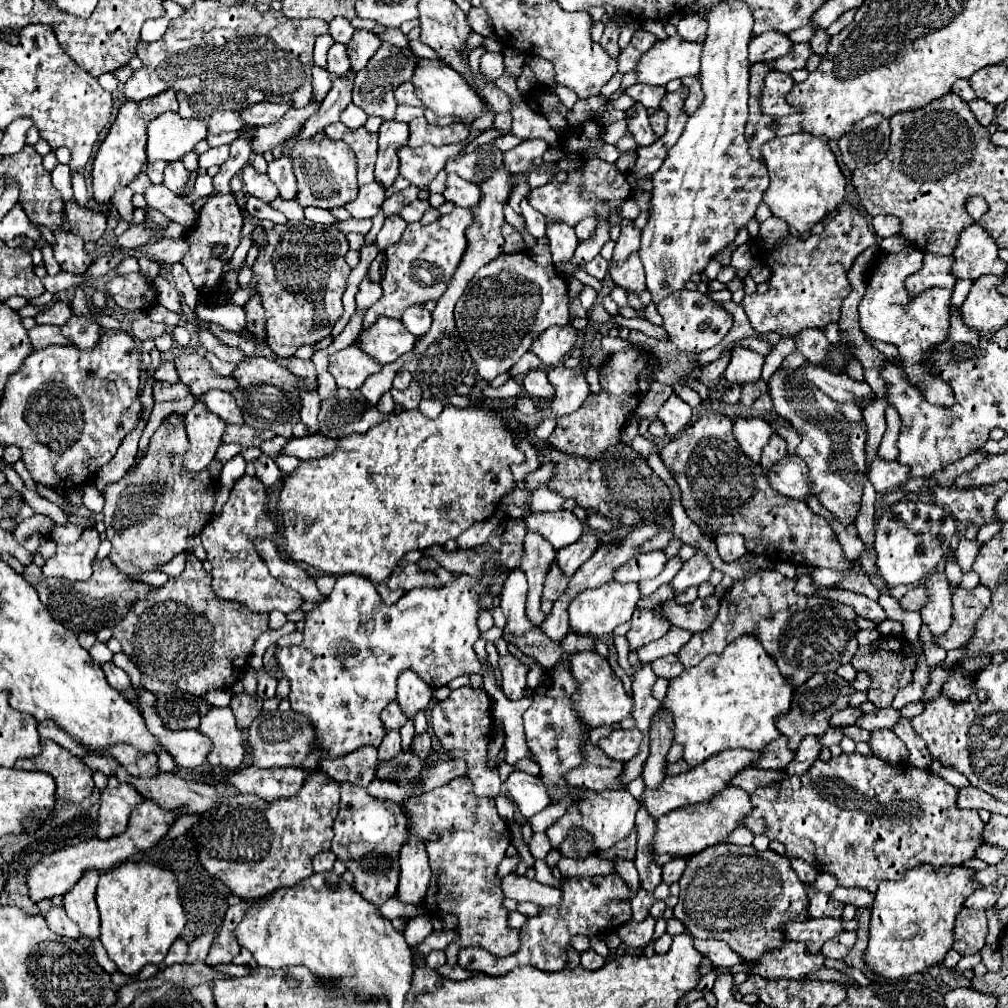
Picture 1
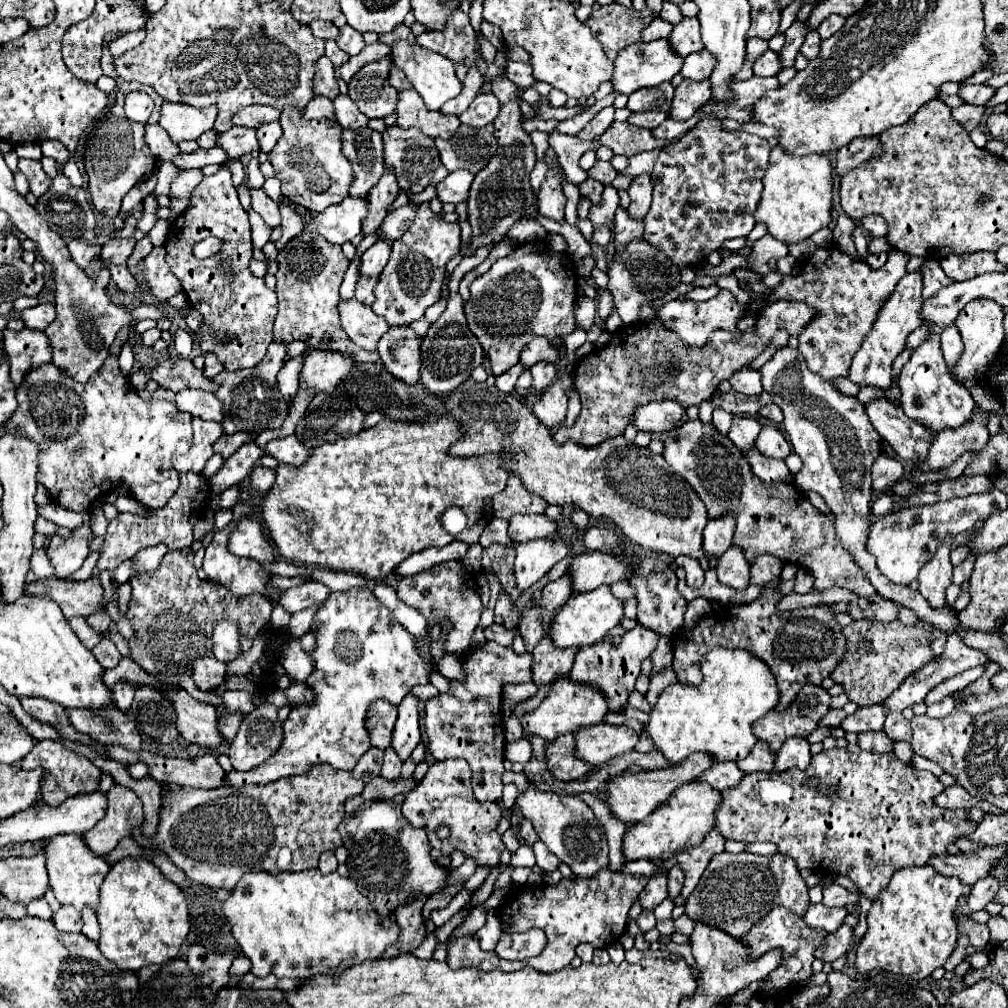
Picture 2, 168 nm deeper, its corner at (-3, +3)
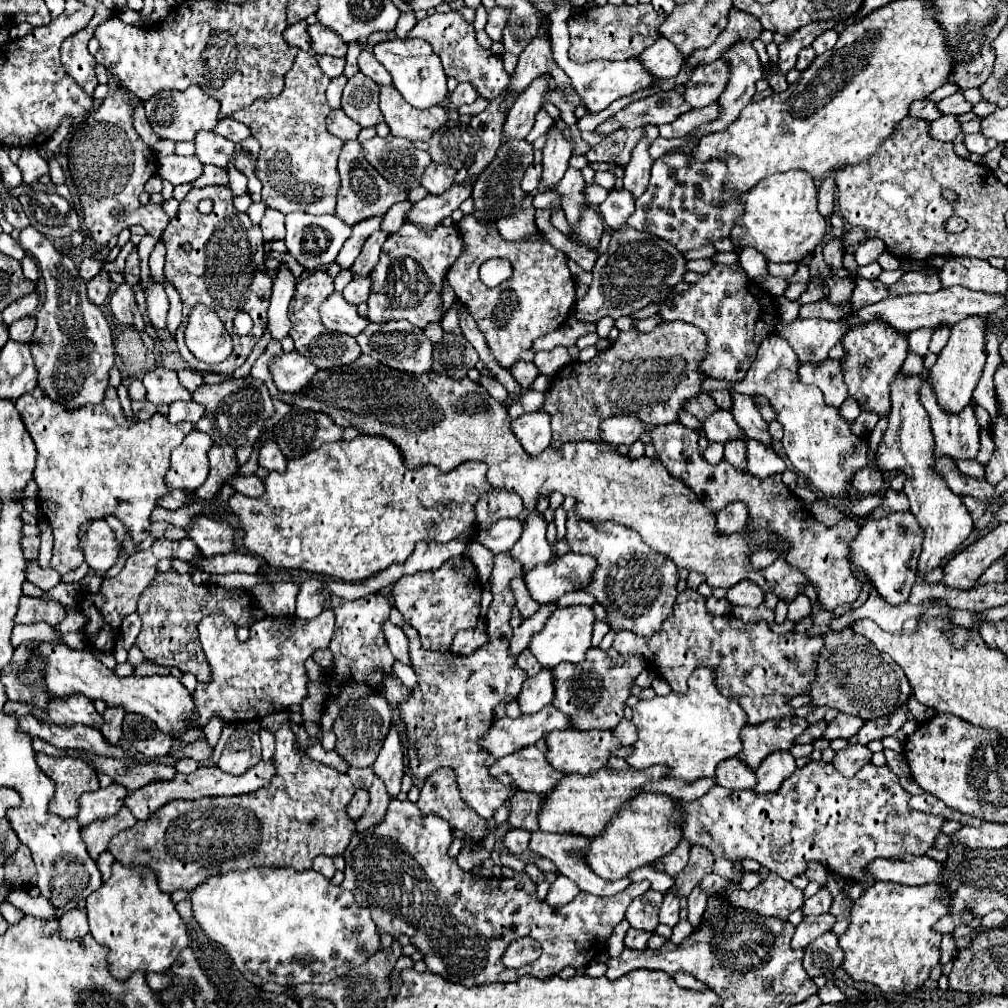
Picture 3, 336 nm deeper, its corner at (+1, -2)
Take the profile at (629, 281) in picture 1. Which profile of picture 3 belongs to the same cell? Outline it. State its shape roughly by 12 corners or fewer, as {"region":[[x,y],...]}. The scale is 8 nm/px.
{"region":[[611,190],[599,204],[605,224],[613,230],[627,226],[635,200],[627,190]]}

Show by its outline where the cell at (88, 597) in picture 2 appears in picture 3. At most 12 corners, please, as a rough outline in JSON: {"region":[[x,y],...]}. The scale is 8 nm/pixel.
{"region":[[21,596],[17,624],[65,618],[65,606],[57,600]]}

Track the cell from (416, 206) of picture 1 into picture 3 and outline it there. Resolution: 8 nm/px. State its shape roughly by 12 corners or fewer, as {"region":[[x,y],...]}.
{"region":[[377,230],[367,238],[351,266],[355,276],[369,274],[389,234]]}

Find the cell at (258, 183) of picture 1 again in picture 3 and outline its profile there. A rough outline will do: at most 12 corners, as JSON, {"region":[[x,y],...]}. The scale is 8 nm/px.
{"region":[[265,210],[261,230],[265,240],[283,238],[283,214]]}

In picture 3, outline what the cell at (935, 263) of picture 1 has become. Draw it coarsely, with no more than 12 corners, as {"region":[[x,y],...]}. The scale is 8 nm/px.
{"region":[[883,320],[847,330],[841,366],[863,410],[889,414],[907,334]]}

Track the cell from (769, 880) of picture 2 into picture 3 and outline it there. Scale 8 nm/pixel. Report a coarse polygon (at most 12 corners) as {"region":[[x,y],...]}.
{"region":[[775,872],[749,892],[727,880],[731,906],[779,920],[803,892]]}

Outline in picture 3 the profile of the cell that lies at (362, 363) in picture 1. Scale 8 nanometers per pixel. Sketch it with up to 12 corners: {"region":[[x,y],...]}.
{"region":[[295,350],[269,366],[275,386],[305,392],[319,368]]}

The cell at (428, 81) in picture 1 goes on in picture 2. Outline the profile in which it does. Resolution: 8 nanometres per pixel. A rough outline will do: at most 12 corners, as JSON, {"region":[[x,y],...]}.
{"region":[[397,41],[391,59],[427,109],[461,93],[453,61]]}

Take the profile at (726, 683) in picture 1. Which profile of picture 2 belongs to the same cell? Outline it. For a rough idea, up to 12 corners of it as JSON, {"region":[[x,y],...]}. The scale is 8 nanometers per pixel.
{"region":[[715,647],[703,683],[669,685],[647,733],[681,763],[739,761],[779,701],[743,649]]}

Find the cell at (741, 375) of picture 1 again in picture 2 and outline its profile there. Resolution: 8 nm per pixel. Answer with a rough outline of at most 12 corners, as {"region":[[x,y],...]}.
{"region":[[739,371],[729,379],[731,387],[743,395],[763,391],[759,371]]}

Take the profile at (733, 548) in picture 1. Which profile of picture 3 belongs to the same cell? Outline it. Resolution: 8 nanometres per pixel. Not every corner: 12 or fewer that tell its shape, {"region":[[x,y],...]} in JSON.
{"region":[[739,582],[727,590],[733,606],[759,606],[763,590],[755,582]]}

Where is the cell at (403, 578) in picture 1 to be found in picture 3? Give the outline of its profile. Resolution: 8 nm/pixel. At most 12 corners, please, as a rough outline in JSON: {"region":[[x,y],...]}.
{"region":[[467,556],[397,580],[393,602],[425,650],[477,626]]}

